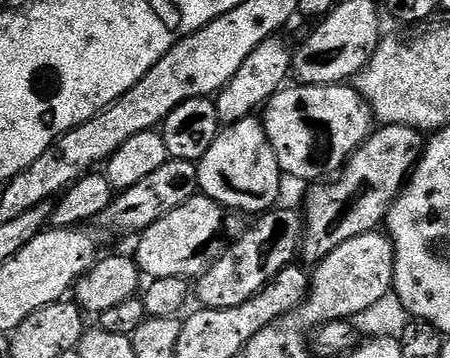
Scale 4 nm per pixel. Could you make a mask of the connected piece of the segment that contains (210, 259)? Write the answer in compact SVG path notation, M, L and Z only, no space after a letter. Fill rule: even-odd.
M197 195L181 207L158 217L148 229L138 234L139 246L133 250L135 264L147 279L198 279L215 262L216 250L211 250L223 229L225 210L213 199Z

